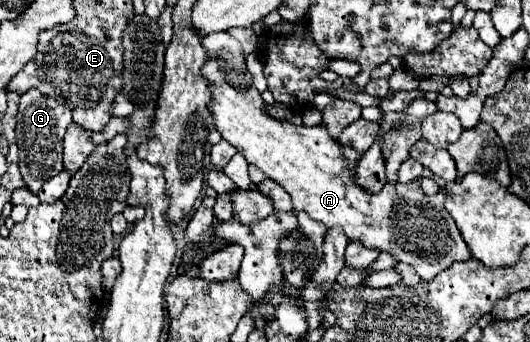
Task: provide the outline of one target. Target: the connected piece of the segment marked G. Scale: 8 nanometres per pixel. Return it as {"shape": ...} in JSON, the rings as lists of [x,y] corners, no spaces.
{"shape":[[[31,88],[21,94],[21,104],[17,112],[17,146],[19,146],[19,166],[21,176],[31,192],[39,192],[43,182],[55,176],[63,168],[63,136],[71,122],[71,110],[51,96]]]}

